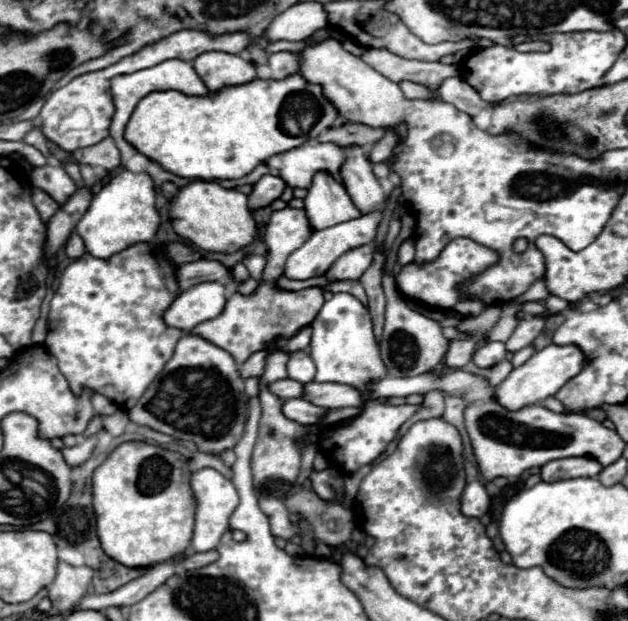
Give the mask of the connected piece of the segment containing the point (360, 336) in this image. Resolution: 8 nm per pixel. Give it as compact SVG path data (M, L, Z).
M335 293L333 299L325 301L315 321L311 323L311 359L317 367L315 381L347 383L363 389L371 379L387 375L387 369L379 357L379 345L373 335L371 317L367 307L349 293Z

